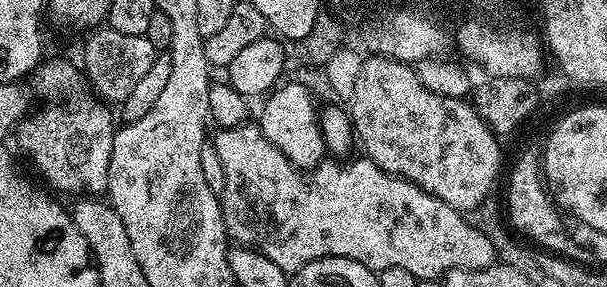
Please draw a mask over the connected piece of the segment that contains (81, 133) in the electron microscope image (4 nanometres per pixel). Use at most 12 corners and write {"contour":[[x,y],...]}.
{"contour":[[62,58],[16,139],[51,191],[106,194],[116,121]]}

